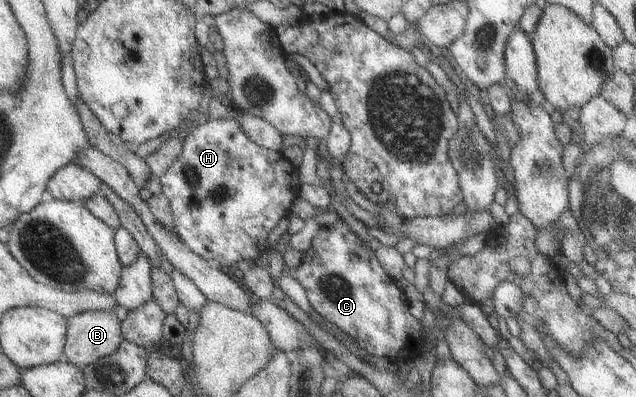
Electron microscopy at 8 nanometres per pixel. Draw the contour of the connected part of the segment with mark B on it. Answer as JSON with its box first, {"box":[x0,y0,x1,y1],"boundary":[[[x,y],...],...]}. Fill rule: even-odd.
{"box":[60,310,122,370],"boundary":[[[113,310],[85,311],[66,319],[66,341],[60,360],[83,370],[96,360],[115,352],[122,341],[122,326]]]}

